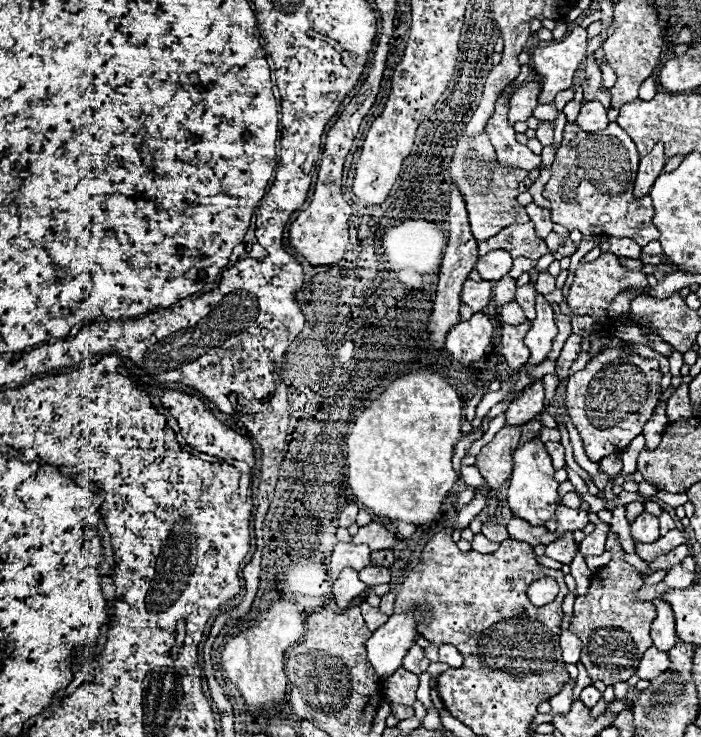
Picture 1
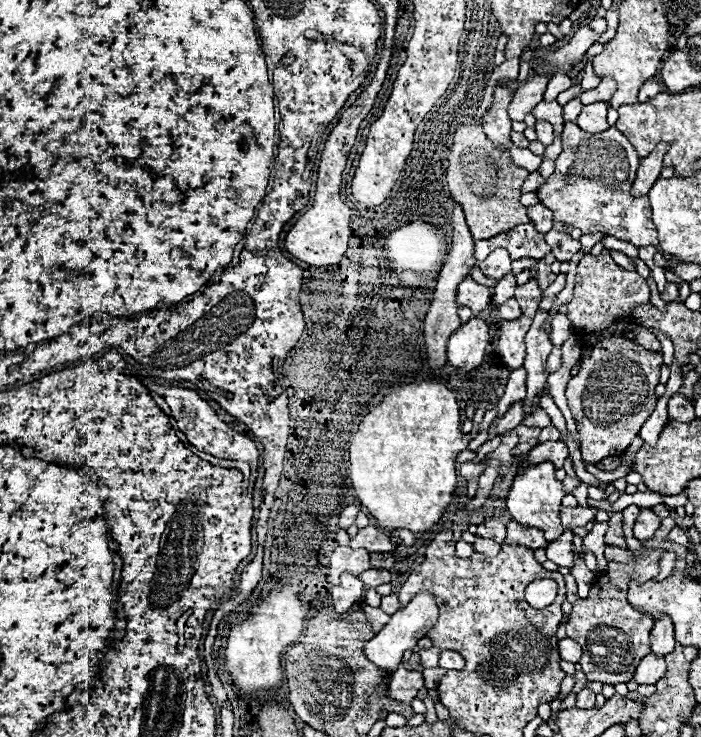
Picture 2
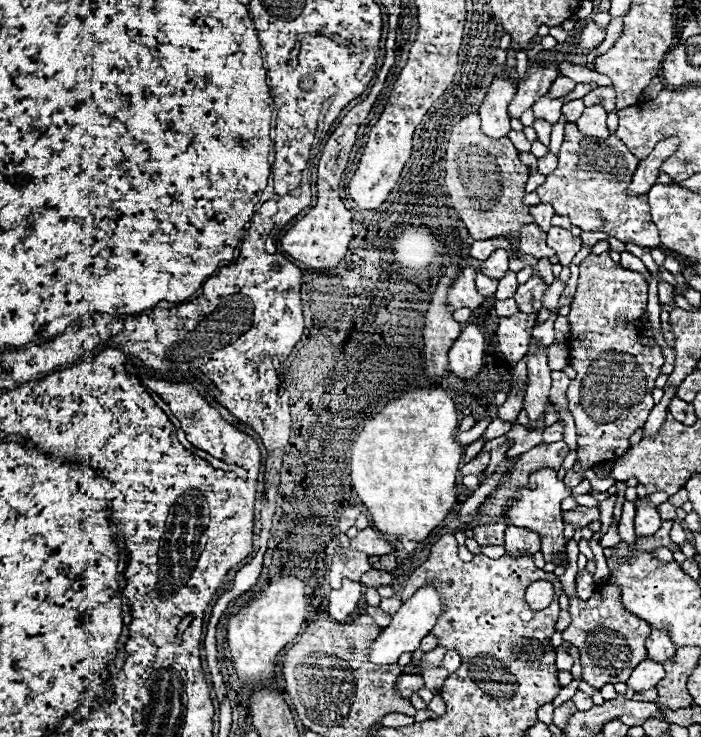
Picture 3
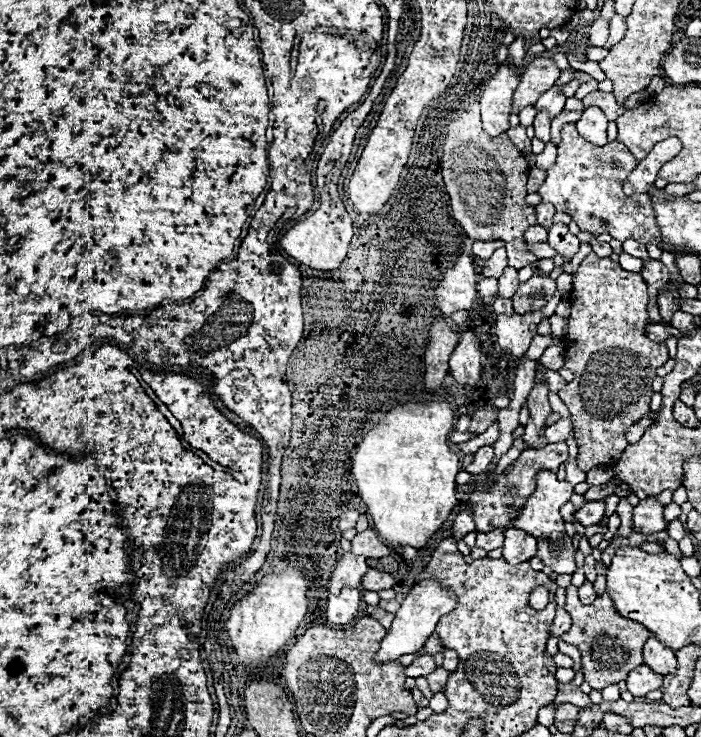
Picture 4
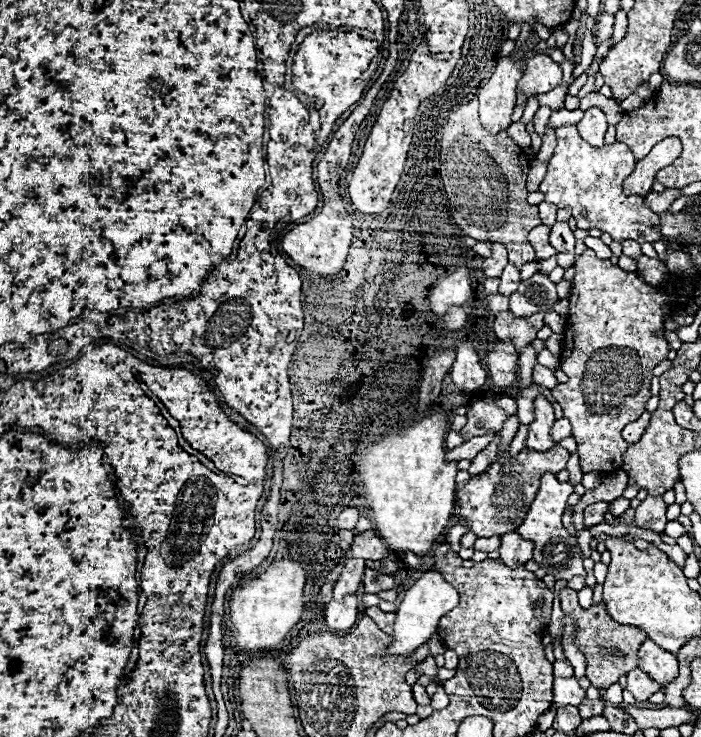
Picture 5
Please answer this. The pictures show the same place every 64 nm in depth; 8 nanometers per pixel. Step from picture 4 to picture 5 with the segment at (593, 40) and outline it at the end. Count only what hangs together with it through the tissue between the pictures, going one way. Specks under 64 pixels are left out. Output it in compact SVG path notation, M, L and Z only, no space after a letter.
M602 12L598 22L596 22L596 42L602 42L612 36L612 26L614 26L614 14Z

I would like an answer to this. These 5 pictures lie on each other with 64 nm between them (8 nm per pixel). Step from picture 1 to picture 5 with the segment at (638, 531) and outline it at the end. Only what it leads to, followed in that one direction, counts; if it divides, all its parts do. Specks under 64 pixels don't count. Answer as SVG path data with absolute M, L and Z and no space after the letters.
M646 496L642 504L636 508L636 526L654 530L654 532L664 532L666 526L666 502L662 496Z

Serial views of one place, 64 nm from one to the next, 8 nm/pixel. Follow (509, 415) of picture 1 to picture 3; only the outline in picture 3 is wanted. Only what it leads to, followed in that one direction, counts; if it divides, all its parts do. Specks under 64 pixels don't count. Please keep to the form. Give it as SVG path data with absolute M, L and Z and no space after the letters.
M494 418L494 420L488 424L488 428L484 430L482 440L484 440L484 442L488 442L488 440L494 440L494 438L500 438L500 436L504 436L512 426L514 426L514 424L506 424L506 422L502 422L502 420Z

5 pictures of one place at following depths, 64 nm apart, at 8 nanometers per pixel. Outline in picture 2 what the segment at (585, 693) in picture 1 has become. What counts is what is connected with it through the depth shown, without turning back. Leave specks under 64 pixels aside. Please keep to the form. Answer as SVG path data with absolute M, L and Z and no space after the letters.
M580 690L578 694L576 694L576 706L578 708L582 708L582 710L590 710L590 708L594 708L594 694L590 692L590 690Z

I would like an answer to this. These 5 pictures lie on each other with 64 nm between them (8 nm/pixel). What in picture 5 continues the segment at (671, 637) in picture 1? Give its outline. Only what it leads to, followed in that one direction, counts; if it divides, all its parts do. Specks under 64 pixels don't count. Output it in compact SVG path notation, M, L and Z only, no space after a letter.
M646 640L638 650L638 668L646 670L654 682L658 682L662 688L666 682L674 680L678 676L678 660L672 652L666 652L658 648L652 640Z

